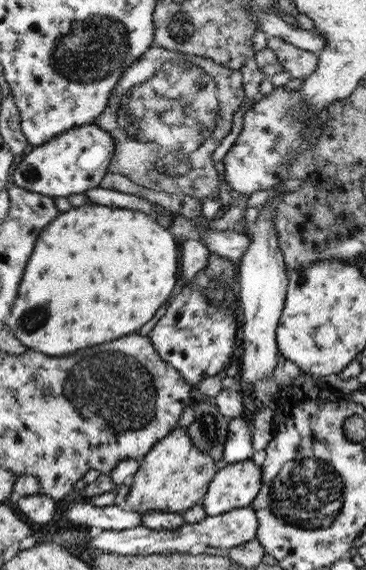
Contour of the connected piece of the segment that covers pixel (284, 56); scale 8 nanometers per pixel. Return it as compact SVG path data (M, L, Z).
M266 37L267 47L274 51L278 62L294 79L304 80L316 70L318 54L302 50L278 37Z

